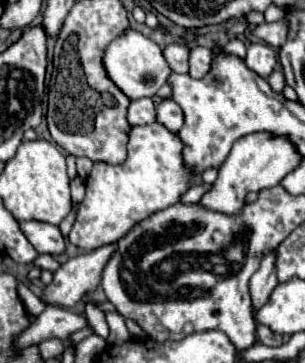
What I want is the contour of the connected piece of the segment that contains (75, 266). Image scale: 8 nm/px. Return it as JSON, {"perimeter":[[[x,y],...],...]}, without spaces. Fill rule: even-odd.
{"perimeter":[[[107,243],[99,249],[67,259],[61,269],[55,271],[53,281],[45,287],[43,301],[67,309],[77,305],[87,293],[93,293],[99,287],[101,273],[115,249],[117,243]]]}

